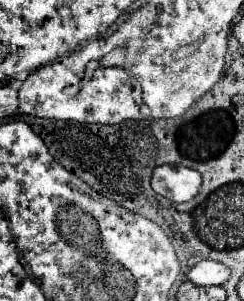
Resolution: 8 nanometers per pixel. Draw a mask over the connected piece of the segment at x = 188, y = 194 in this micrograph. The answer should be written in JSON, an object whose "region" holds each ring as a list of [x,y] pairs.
{"region":[[[156,166],[152,172],[152,188],[156,194],[172,202],[188,202],[200,190],[200,172],[184,166]]]}

